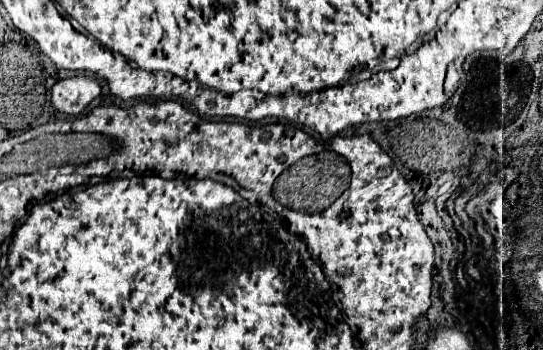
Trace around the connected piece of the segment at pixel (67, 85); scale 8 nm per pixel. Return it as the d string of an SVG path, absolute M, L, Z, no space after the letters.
M78 75L62 79L52 87L52 105L66 115L80 115L90 101L100 95L102 87L96 77Z

